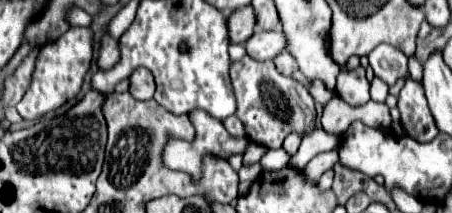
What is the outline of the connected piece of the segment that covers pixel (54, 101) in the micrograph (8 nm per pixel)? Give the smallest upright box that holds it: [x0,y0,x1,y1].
[17,27,91,119]

